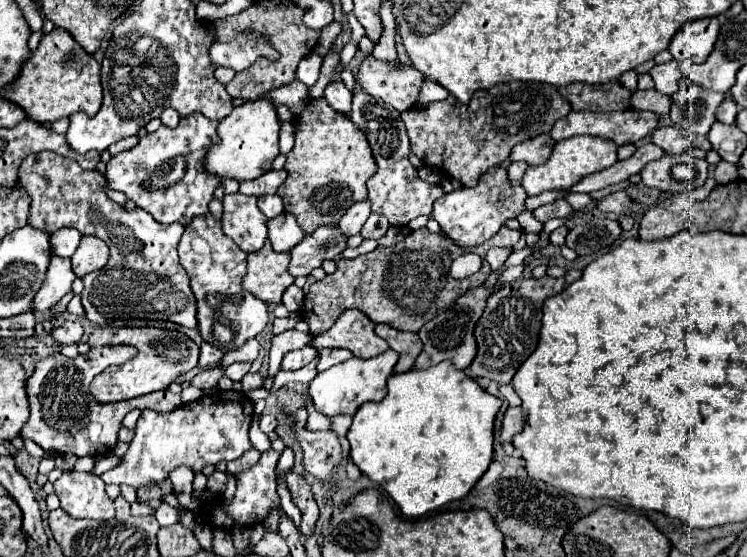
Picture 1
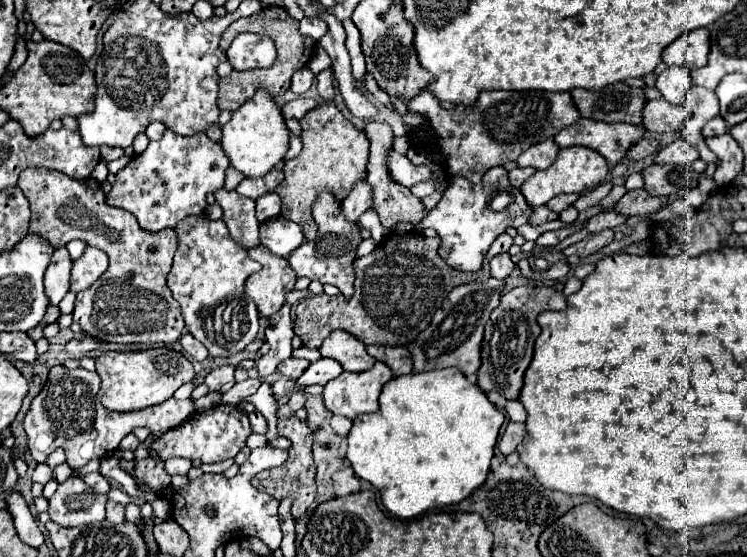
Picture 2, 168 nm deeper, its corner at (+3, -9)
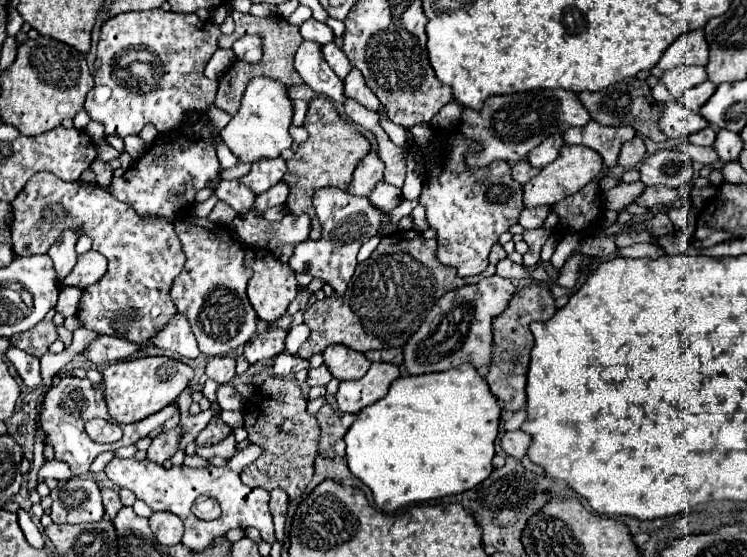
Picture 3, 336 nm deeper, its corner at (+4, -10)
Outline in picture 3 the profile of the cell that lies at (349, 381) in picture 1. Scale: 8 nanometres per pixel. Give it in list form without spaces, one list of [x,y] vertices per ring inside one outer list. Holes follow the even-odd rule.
[[[372,362],[370,370],[360,380],[340,382],[340,388],[336,392],[338,408],[342,412],[358,414],[362,408],[374,404],[380,400],[386,392],[392,380],[400,376],[398,366],[384,364],[384,362]]]

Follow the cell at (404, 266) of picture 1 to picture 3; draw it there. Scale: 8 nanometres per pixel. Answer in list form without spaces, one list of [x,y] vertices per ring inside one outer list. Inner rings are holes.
[[[396,230],[388,236],[384,236],[378,244],[378,248],[372,252],[372,256],[366,262],[360,262],[356,266],[356,272],[350,280],[350,284],[346,286],[346,294],[338,296],[336,292],[324,300],[314,302],[306,314],[304,314],[304,324],[312,330],[310,338],[300,346],[298,356],[300,358],[310,358],[314,354],[324,352],[330,344],[344,344],[348,348],[354,348],[356,352],[368,352],[368,350],[378,350],[378,348],[392,348],[392,346],[404,346],[410,336],[418,330],[418,326],[422,324],[422,320],[428,316],[430,308],[450,290],[470,284],[474,280],[492,276],[496,272],[496,264],[500,260],[506,258],[506,252],[502,248],[502,244],[494,244],[492,252],[490,252],[490,264],[488,268],[478,276],[478,278],[460,278],[456,274],[456,268],[444,266],[438,258],[436,258],[436,240],[426,240],[420,232],[410,230]]]

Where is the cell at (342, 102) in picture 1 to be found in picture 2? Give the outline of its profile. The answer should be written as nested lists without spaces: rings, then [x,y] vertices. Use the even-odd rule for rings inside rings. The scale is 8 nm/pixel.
[[[331,69],[323,71],[321,75],[317,75],[317,81],[319,81],[319,85],[317,85],[319,95],[321,95],[325,101],[333,101],[335,89],[333,89],[333,81],[331,81]]]

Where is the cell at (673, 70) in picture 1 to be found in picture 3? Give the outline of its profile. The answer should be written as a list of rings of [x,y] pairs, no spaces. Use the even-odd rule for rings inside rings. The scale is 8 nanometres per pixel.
[[[678,66],[678,68],[666,70],[662,76],[662,82],[666,84],[666,88],[672,92],[676,100],[682,98],[682,92],[686,92],[688,88],[704,80],[708,80],[704,66]]]

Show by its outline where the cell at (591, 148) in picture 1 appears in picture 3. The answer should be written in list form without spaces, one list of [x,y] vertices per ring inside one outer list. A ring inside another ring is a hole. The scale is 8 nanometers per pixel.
[[[564,146],[560,150],[560,156],[550,162],[546,168],[540,170],[538,176],[534,176],[530,182],[524,184],[524,206],[526,208],[536,208],[536,206],[554,206],[556,202],[564,200],[566,196],[576,194],[582,190],[592,178],[596,178],[602,170],[602,158],[586,148],[586,146]]]

